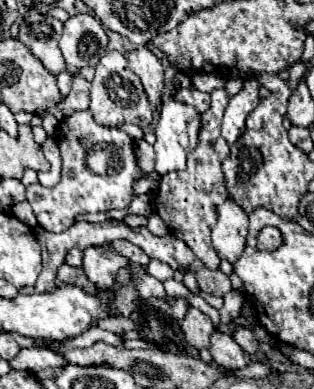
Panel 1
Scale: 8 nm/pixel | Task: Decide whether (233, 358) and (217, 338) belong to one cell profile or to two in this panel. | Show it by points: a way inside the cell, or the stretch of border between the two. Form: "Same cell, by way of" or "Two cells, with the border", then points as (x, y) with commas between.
Same cell, by way of (233, 356)

